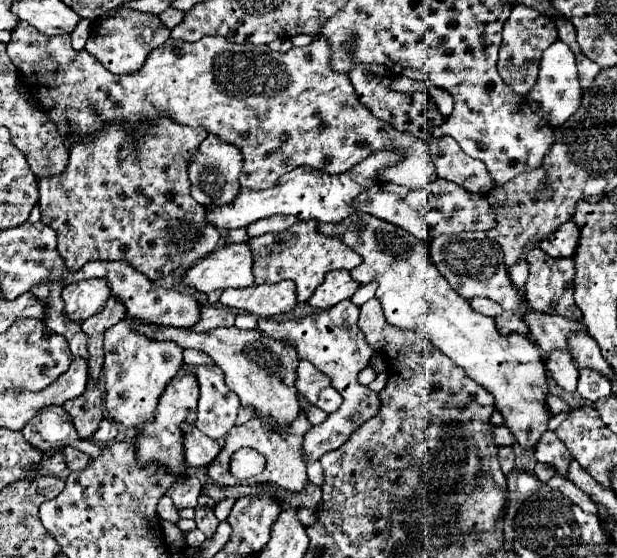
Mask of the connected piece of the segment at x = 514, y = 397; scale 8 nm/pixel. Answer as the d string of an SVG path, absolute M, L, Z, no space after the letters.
M359 211L343 219L341 225L319 223L319 231L325 235L341 235L343 241L363 257L363 263L351 271L351 277L361 285L377 281L375 297L383 307L385 319L399 329L431 333L429 339L433 345L495 397L497 411L501 411L505 425L521 447L533 449L541 433L547 431L551 417L545 407L547 371L537 345L523 335L499 335L495 319L473 311L469 301L455 293L447 279L439 275L431 263L427 245L401 227Z

